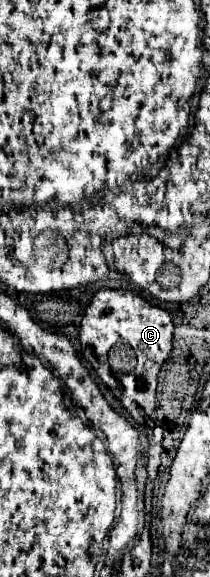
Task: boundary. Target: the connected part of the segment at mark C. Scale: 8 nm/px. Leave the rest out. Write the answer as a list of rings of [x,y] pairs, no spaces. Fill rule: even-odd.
[[[106,289],[106,291],[98,291],[94,295],[94,299],[90,301],[82,325],[80,325],[80,333],[96,333],[98,339],[102,339],[100,335],[112,337],[112,341],[104,341],[102,345],[92,345],[94,349],[94,357],[98,361],[92,361],[92,365],[96,363],[96,373],[102,379],[102,383],[112,391],[112,395],[122,403],[122,407],[126,411],[130,411],[130,417],[138,423],[138,425],[148,425],[148,423],[156,423],[158,421],[158,411],[156,411],[156,379],[160,373],[162,363],[166,361],[166,357],[172,351],[172,333],[174,333],[174,323],[168,311],[150,305],[148,301],[144,301],[142,297],[130,293],[130,291],[122,291],[122,289]],[[116,343],[126,343],[134,349],[136,357],[138,357],[138,365],[136,369],[126,375],[126,377],[118,377],[110,373],[110,367],[106,363],[106,355],[110,351],[112,345]]]

